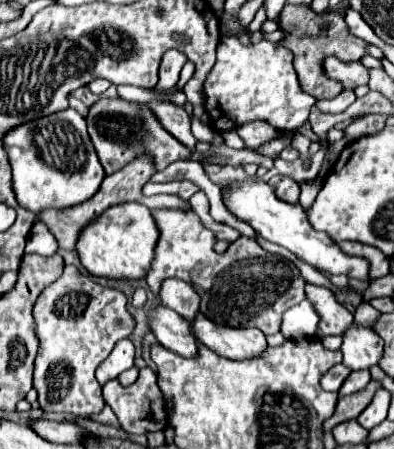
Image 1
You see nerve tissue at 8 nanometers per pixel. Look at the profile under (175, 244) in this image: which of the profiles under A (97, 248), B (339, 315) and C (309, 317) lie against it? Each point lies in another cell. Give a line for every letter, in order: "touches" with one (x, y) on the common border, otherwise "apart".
A: touches (155, 241)
B: touches (304, 290)
C: touches (286, 311)

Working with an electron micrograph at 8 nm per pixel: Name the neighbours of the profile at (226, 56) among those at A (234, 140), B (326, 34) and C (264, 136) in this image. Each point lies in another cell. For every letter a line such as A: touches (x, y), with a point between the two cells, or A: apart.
A: touches (227, 130)
B: touches (296, 71)
C: touches (260, 120)

